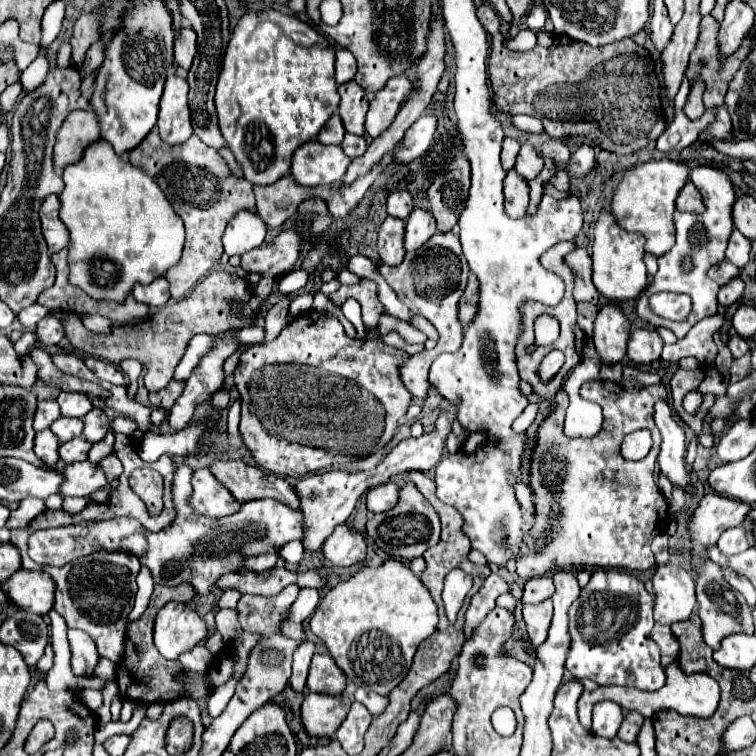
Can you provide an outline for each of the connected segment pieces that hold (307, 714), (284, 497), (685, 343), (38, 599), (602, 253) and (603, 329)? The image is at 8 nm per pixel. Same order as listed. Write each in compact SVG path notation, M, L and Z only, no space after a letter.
M308 693L302 703L302 723L310 735L332 737L348 715L350 699L344 695Z
M216 461L208 469L240 503L260 497L272 497L288 507L300 509L296 491L286 479L278 475L268 475L266 471L244 461Z
M714 313L712 317L706 317L704 321L696 323L684 339L678 339L674 345L664 345L662 359L678 361L680 357L692 355L704 365L714 363L718 349L712 341L712 335L714 335L714 331L718 331L722 327L724 319L726 319L726 313Z
M18 569L8 581L2 583L2 589L20 609L44 615L52 609L56 585L44 571Z
M610 205L600 209L600 217L594 227L594 243L592 243L592 261L594 261L592 281L602 297L622 303L626 299L636 299L644 291L644 287L648 285L646 265L644 265L644 243L646 243L644 235L630 233L626 229L620 229L620 225L616 225Z
M606 303L594 321L594 345L604 363L618 363L626 355L630 323L622 305Z

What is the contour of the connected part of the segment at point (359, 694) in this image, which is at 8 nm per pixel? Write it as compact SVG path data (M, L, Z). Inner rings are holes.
M358 687L358 689L356 689L354 697L356 697L356 701L364 703L372 715L382 713L382 711L384 711L384 707L388 705L388 697L380 697L378 693L366 691L366 689L362 689L362 687Z

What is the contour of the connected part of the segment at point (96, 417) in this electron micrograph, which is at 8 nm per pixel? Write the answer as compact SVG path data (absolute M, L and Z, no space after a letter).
M92 409L86 417L84 417L84 437L90 443L98 443L104 439L104 435L110 429L110 417L100 411L100 409Z

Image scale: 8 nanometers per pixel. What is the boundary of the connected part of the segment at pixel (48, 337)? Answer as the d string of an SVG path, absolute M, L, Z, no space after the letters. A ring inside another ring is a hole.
M48 315L48 317L44 317L42 321L38 321L34 333L36 333L38 345L42 345L42 347L56 345L56 343L60 343L60 339L64 337L62 323L60 323L60 319L56 319L54 315Z

